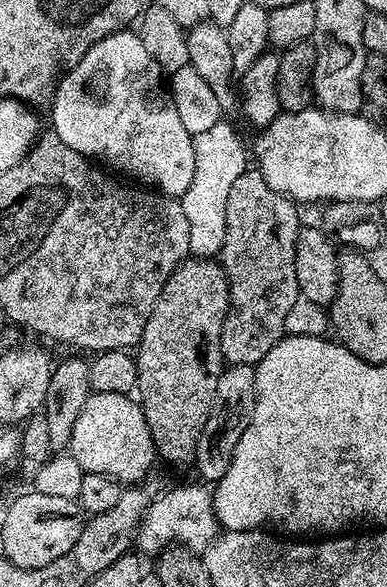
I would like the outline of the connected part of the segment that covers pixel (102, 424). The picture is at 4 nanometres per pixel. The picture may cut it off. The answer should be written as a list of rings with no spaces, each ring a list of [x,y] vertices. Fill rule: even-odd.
[[[119,392],[90,393],[75,416],[67,453],[79,460],[79,468],[85,473],[109,475],[121,484],[137,484],[145,480],[153,466],[153,458],[155,462],[158,457],[140,401]]]

